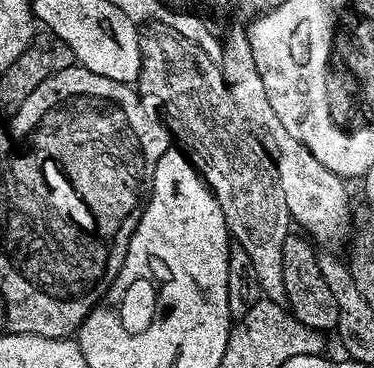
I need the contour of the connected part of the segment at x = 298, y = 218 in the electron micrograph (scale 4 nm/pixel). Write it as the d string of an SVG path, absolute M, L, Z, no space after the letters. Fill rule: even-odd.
M227 26L222 39L222 61L220 66L224 77L224 85L228 85L228 97L232 97L240 117L244 117L244 125L248 125L248 129L254 134L256 141L260 141L264 153L268 153L268 157L276 169L276 177L280 181L280 189L284 189L284 201L288 205L291 220L295 224L299 223L303 227L299 228L319 248L325 249L327 252L337 252L339 250L337 247L342 247L345 243L347 246L352 239L350 191L346 188L349 187L347 180L340 178L336 173L332 173L332 169L324 169L324 165L320 165L320 161L316 161L316 157L312 157L312 153L308 153L308 149L300 141L296 141L296 137L292 137L292 133L288 133L288 129L284 129L280 116L273 111L272 105L268 105L268 93L264 89L260 69L256 69L256 57L252 57L250 36L245 26Z

